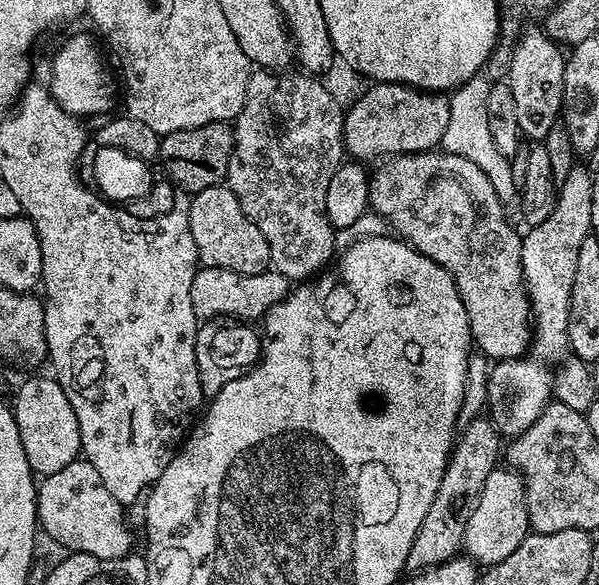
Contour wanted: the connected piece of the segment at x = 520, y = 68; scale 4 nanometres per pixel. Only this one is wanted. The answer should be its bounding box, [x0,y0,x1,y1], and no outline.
[509,26,565,142]

